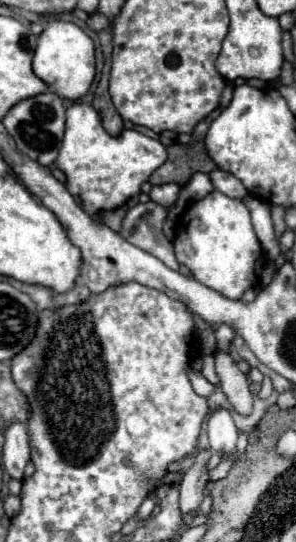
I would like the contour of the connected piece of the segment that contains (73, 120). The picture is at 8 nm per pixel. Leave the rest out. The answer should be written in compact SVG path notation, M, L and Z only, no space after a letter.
M72 104L66 110L66 134L54 164L66 174L68 192L80 196L84 202L82 208L100 222L102 212L110 212L136 196L140 186L166 162L166 158L168 150L160 140L138 130L122 130L122 134L114 138L104 132L100 116L90 104Z

